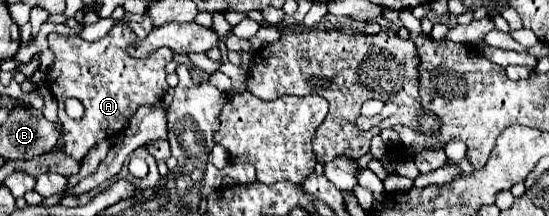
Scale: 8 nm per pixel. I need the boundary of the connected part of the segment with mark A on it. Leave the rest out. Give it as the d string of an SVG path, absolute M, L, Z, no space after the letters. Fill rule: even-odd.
M124 24L114 26L104 38L96 42L66 38L54 32L48 36L48 44L54 52L54 64L46 72L46 80L50 92L58 100L58 120L64 134L63 150L76 160L82 160L86 152L100 140L112 138L114 134L122 132L136 108L148 102L156 102L156 98L160 98L160 94L166 94L168 90L164 68L172 60L174 52L160 48L146 60L134 60L126 54L126 48L132 42L136 42L136 36ZM66 98L78 98L84 104L86 112L80 120L73 120L64 114Z

